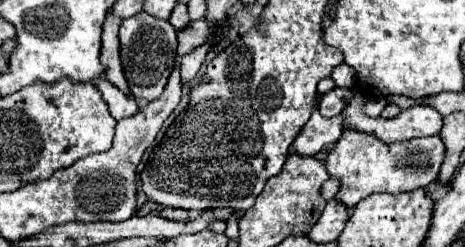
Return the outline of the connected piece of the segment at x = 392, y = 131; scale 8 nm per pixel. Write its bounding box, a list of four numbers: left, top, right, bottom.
[343,92,443,142]

